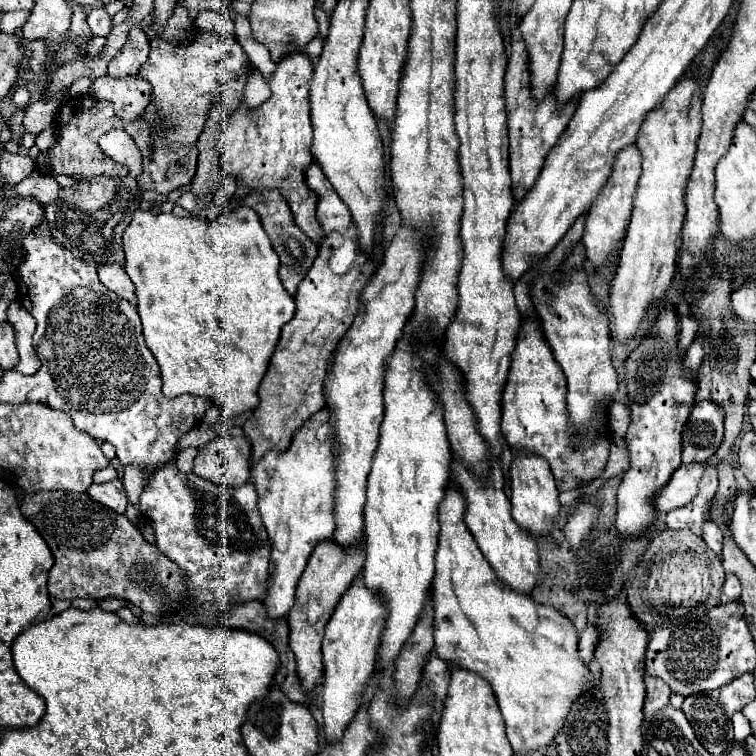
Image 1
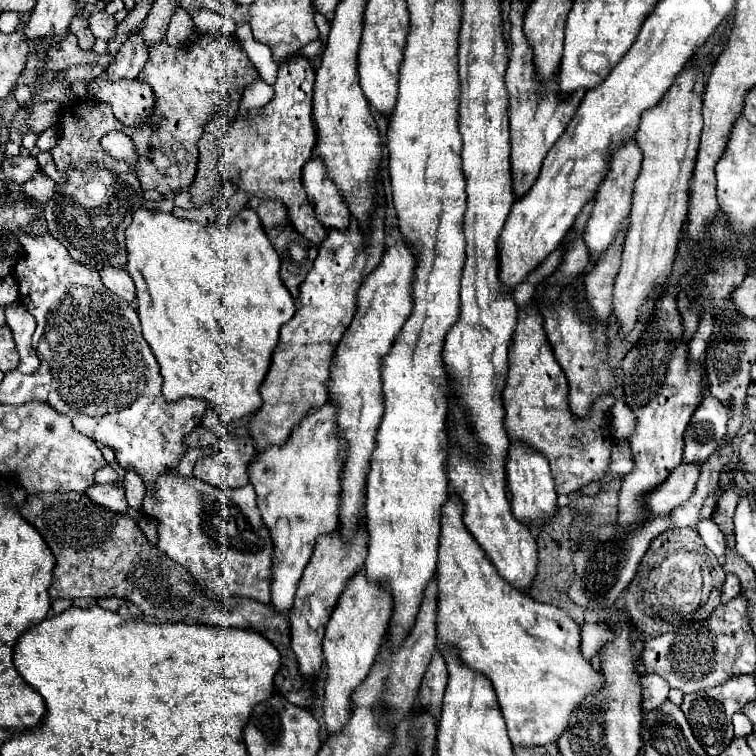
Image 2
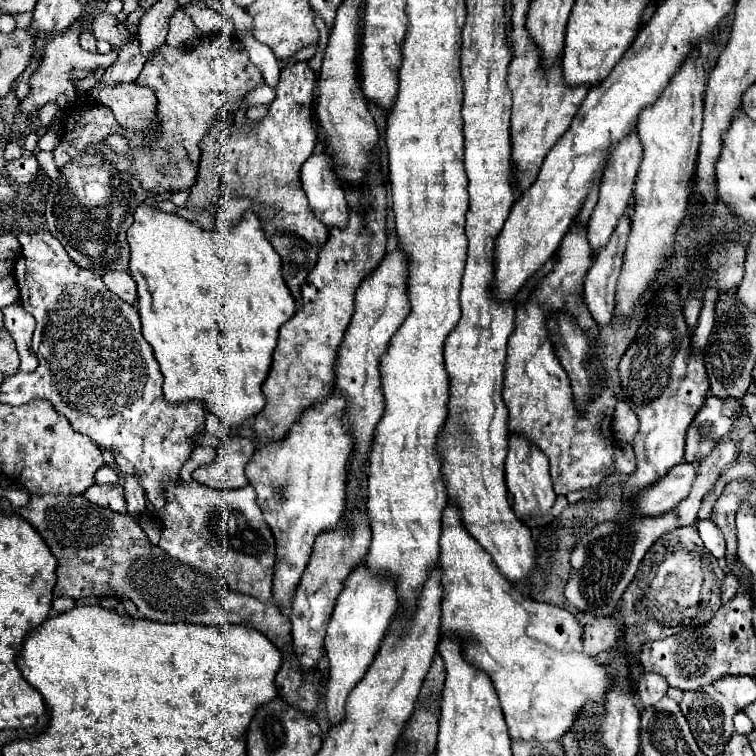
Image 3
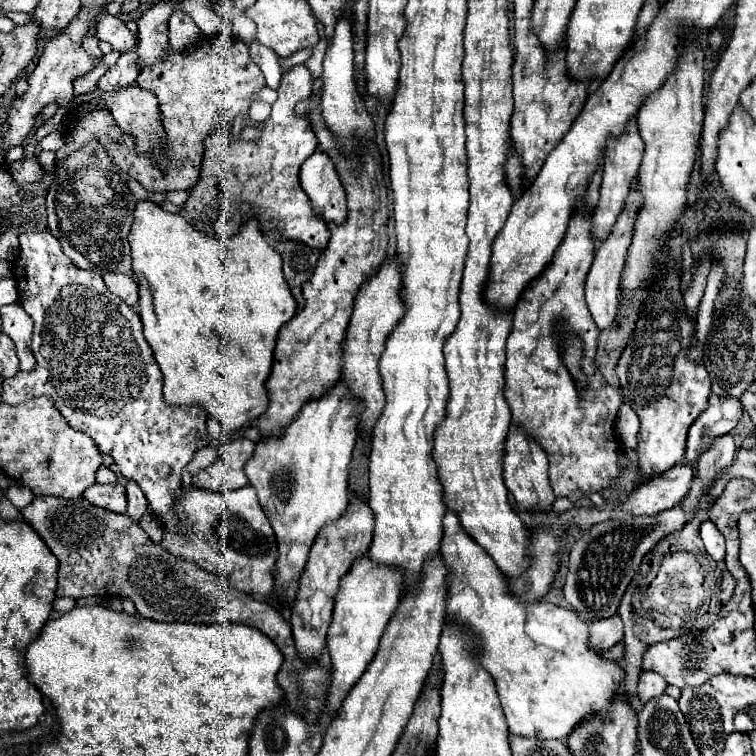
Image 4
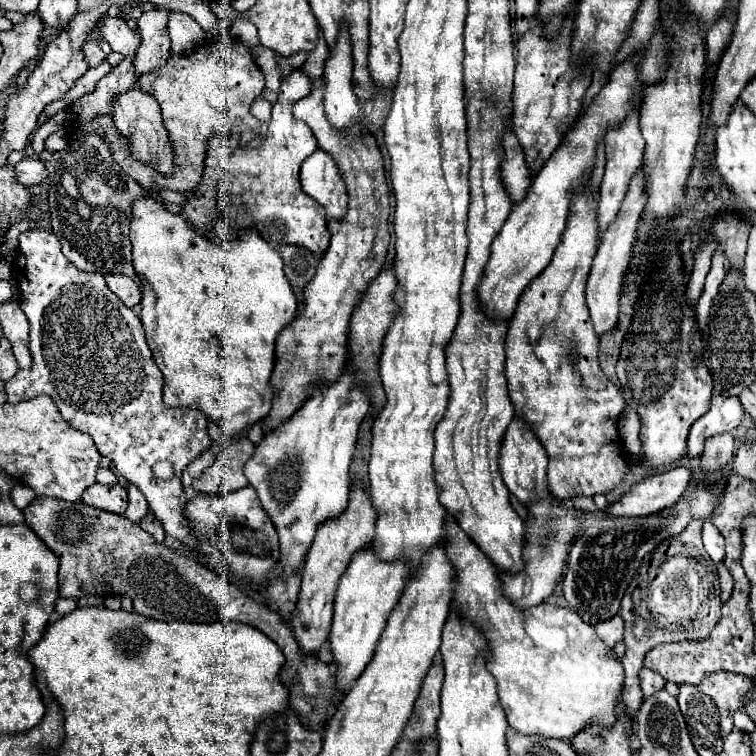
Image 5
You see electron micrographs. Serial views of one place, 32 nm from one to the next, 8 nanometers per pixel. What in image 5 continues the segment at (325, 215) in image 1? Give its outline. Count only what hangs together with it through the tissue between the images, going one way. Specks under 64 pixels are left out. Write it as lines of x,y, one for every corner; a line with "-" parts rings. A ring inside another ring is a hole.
318,148
300,168
302,190
326,208
328,218
342,218
348,206
348,192
334,158

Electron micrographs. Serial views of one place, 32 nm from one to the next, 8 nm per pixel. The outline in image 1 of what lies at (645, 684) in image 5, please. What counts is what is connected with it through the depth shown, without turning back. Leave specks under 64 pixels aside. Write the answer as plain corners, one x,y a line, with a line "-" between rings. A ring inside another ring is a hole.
644,676
644,684
646,684
644,716
648,720
648,718
652,718
652,714
656,714
658,710
662,710
668,704
670,688
668,688
668,684
664,680
660,680
656,676

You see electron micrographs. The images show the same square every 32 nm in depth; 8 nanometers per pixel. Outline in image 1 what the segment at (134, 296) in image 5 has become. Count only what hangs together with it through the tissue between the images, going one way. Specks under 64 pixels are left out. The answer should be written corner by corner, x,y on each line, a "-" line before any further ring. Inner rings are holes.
106,264
106,266
98,268
98,274
100,274
102,284
108,290
116,292
120,298
124,298
128,302
134,300
134,286
122,264

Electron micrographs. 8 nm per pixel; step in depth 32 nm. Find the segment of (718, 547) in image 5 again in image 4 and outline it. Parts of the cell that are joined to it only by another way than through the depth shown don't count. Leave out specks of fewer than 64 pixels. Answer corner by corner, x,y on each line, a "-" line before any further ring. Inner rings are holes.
709,519
706,520
706,522
702,522
702,526
700,526
700,536
702,536
702,540
704,540
706,552
708,552
716,562
724,560
724,536
720,534
720,530
716,530
716,526
714,526

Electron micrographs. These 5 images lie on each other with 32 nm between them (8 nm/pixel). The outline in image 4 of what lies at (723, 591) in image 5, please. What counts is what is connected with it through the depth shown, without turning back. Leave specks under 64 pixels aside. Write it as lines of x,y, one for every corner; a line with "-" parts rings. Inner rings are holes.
720,562
718,564
718,568
722,570
722,584
720,584
720,598
722,598
722,604
726,604
730,598
732,598
732,594
734,594
734,586
736,586
736,580
732,578
732,574
726,570
726,566
724,566
724,562

